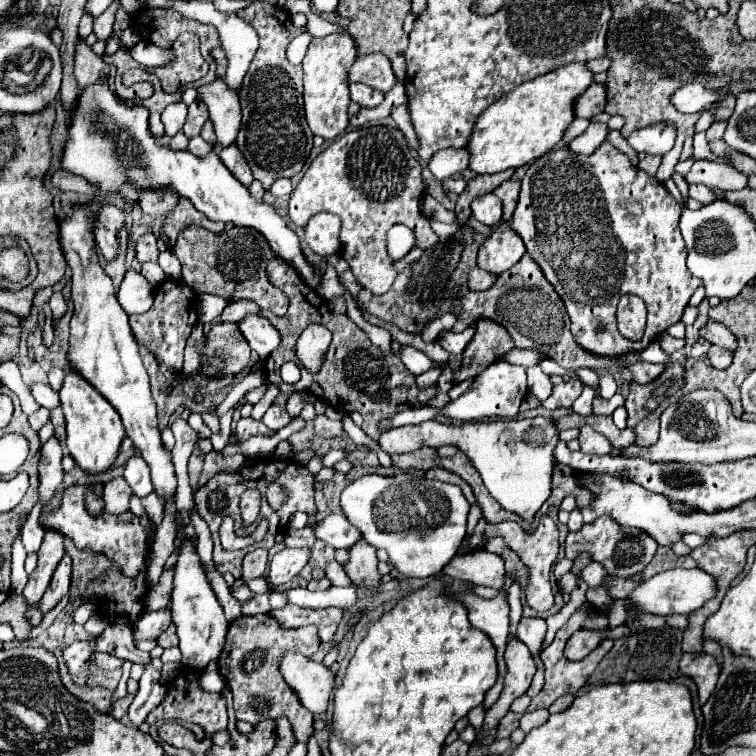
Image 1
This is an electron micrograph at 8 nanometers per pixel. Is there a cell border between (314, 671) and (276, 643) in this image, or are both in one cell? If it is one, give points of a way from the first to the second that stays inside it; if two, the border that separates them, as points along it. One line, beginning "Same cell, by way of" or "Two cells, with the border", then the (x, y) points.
Two cells, with the border (310, 657), (296, 651), (285, 651), (285, 654), (281, 655), (280, 658), (279, 671), (289, 691), (296, 693), (300, 704), (317, 717)

